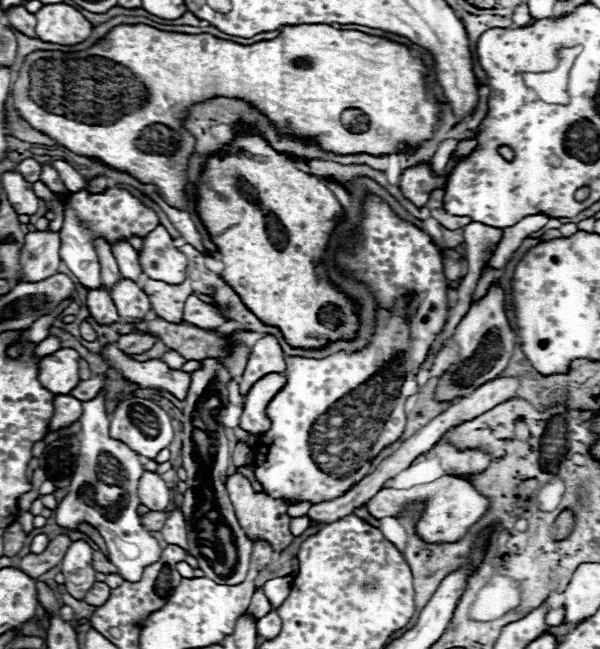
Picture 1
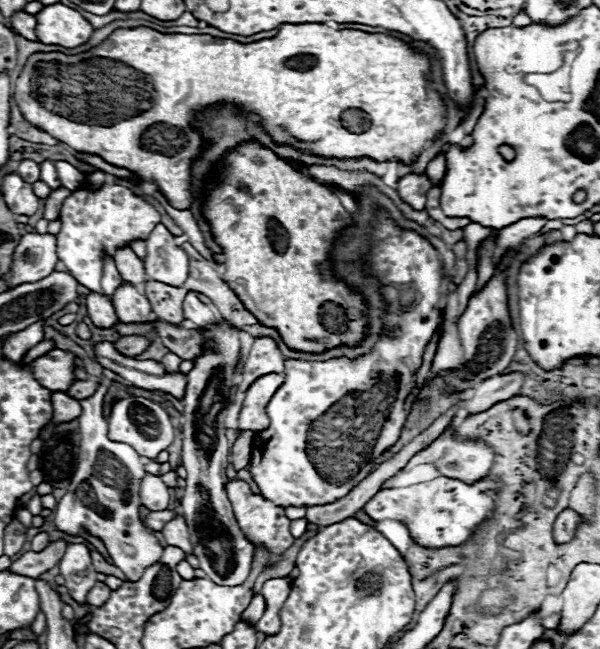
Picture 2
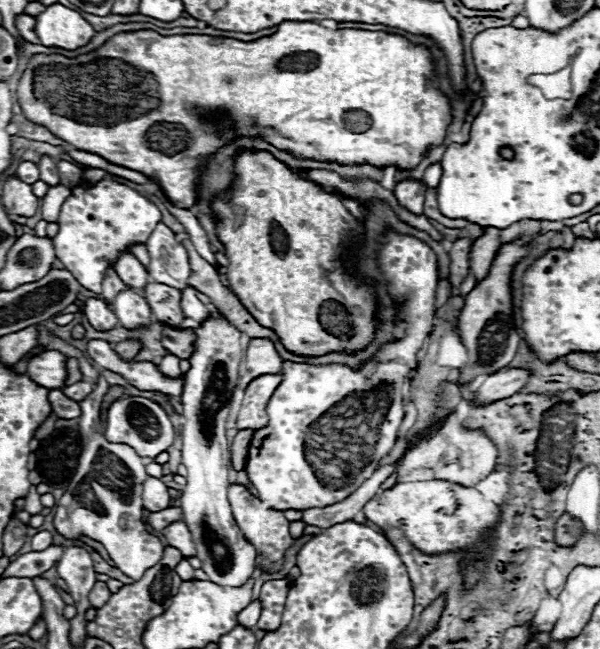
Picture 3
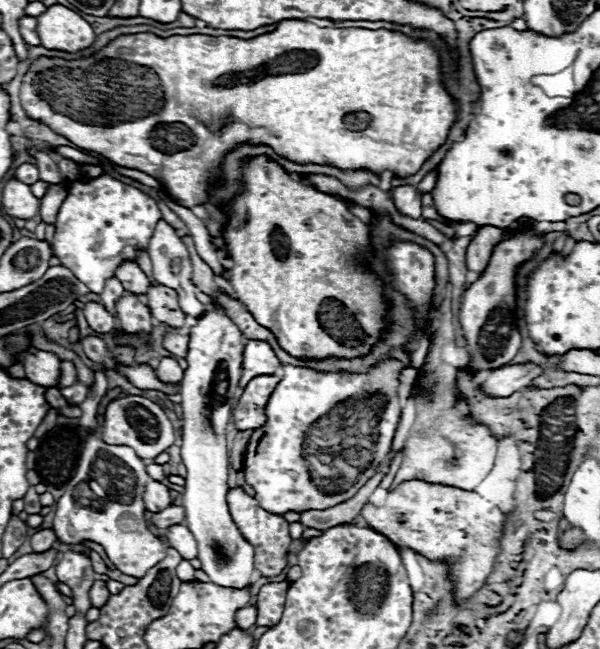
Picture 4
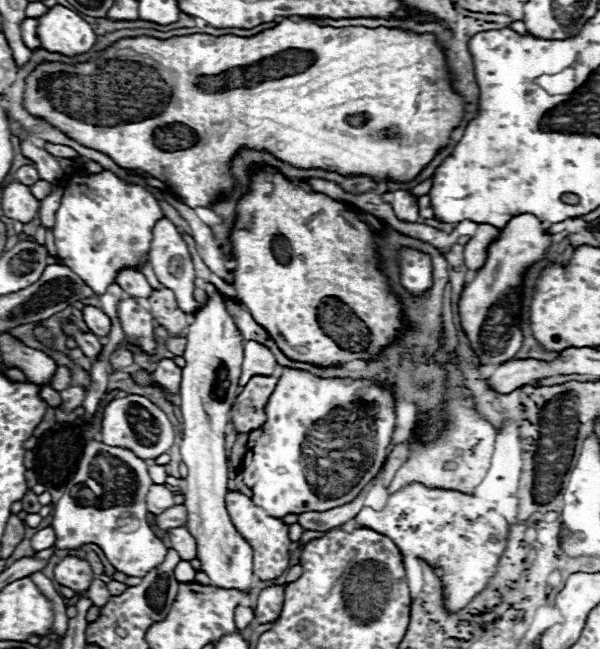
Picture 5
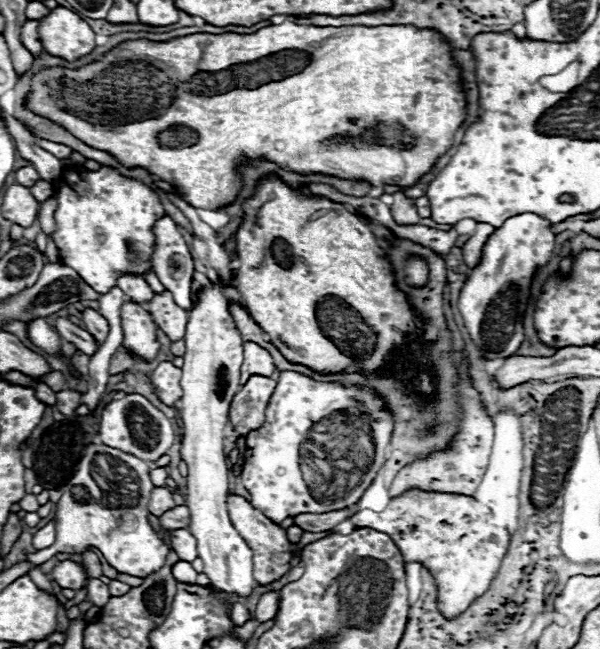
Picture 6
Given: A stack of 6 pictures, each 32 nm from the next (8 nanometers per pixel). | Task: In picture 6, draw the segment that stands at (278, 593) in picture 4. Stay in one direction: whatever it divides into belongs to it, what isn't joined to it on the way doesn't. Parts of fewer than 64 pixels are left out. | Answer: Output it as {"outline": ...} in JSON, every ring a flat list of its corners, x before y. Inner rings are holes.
{"outline":[[268,592,260,598,258,602,258,610,256,610,256,620,258,622,266,622,270,618,274,618,278,612,278,594,276,592]]}

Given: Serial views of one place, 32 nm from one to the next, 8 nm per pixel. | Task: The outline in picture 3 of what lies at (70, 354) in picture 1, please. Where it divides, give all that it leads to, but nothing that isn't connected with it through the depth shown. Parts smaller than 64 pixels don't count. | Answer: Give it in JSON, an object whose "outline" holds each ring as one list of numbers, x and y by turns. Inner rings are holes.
{"outline":[[48,350,48,352,40,352,36,356,32,356,26,364,26,374,36,382,42,384,44,388,52,390,64,388,64,378,66,378,66,370,64,370,66,358,60,352]]}

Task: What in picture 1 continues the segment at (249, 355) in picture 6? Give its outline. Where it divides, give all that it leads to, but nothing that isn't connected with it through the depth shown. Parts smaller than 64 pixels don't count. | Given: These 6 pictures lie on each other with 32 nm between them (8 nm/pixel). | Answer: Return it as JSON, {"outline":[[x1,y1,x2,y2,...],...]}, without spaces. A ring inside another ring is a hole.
{"outline":[[266,334,250,350,250,356,240,380,240,394,246,394,252,388,252,384,262,376,270,372,284,372,284,370,286,370,286,364,284,364,282,348,274,336]]}

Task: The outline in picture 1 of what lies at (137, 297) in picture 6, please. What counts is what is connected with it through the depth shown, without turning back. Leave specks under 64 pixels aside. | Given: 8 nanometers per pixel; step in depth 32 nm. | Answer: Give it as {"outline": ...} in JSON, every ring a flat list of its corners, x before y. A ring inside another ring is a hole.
{"outline":[[120,242,114,246,114,258,118,260,118,268,120,268,122,276,126,276,128,280,140,282,144,272,142,272,142,266,138,262,136,250,128,242]]}

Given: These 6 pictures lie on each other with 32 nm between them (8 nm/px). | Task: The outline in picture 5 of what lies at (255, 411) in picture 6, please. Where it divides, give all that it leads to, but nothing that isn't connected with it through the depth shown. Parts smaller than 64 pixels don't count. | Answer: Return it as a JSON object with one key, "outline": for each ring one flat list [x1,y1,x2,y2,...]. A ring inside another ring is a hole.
{"outline":[[252,376,250,382,242,388,242,392,236,396,230,418,238,434,256,430,266,422,264,408,276,388,276,382,278,378,272,376]]}

